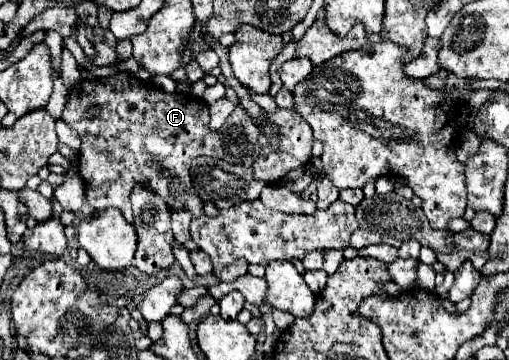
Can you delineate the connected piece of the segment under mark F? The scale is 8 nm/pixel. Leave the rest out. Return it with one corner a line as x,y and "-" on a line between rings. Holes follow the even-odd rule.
116,72
114,76
108,76
104,80
82,79
73,90
70,90
62,120
68,126
72,126
82,138
82,148
78,152
78,172
86,186
88,204
94,210
104,210
114,206
122,210
128,222
132,222
132,206
128,196
136,184
144,184
150,186
154,192
158,192
172,208
172,212
190,210
194,216
204,214
202,210
204,202
194,192
188,170
190,170
190,162
198,156
222,158
222,140
218,132
212,132
208,128
210,114
208,114
208,106
202,100
192,98
190,94
184,92
166,94
154,88
148,90
134,75
-
92,106
100,108
100,114
96,118
92,118
88,112

